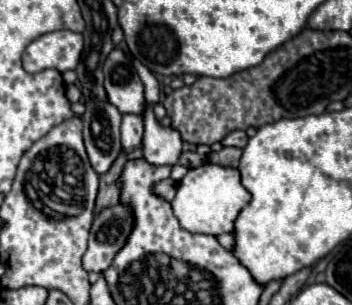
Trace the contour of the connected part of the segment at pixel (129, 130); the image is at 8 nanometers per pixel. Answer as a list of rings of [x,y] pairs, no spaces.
[[[126,113],[122,115],[122,147],[124,151],[132,151],[136,147],[142,147],[142,135],[144,135],[144,123],[140,115]]]

